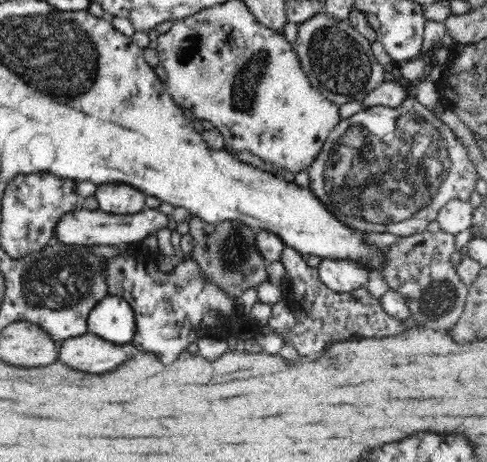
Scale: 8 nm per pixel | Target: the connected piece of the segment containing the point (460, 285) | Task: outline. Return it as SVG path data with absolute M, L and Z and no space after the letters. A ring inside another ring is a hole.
M427 231L413 233L386 247L386 262L380 268L389 288L406 299L412 323L447 332L458 322L465 306L468 285L462 282L450 258L456 252L455 236Z

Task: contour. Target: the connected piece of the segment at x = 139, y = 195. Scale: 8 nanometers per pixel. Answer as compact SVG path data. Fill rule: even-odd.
M122 184L98 185L95 194L99 209L112 214L136 214L146 208L146 195L136 188Z

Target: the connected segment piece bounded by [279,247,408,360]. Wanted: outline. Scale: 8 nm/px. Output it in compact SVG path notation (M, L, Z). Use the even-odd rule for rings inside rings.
M284 247L279 261L285 266L285 277L291 281L291 289L285 291L286 304L294 311L296 324L283 336L283 342L294 346L302 360L316 360L320 352L336 341L352 338L384 338L398 336L407 330L408 326L400 319L390 316L380 305L366 286L360 287L354 293L339 293L328 288L321 280L316 267L310 267L302 254L296 249Z

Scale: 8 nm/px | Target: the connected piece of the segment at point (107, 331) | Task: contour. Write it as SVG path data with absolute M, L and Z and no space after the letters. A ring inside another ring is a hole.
M106 295L88 313L87 327L88 333L110 343L130 343L136 332L134 311L122 297Z

